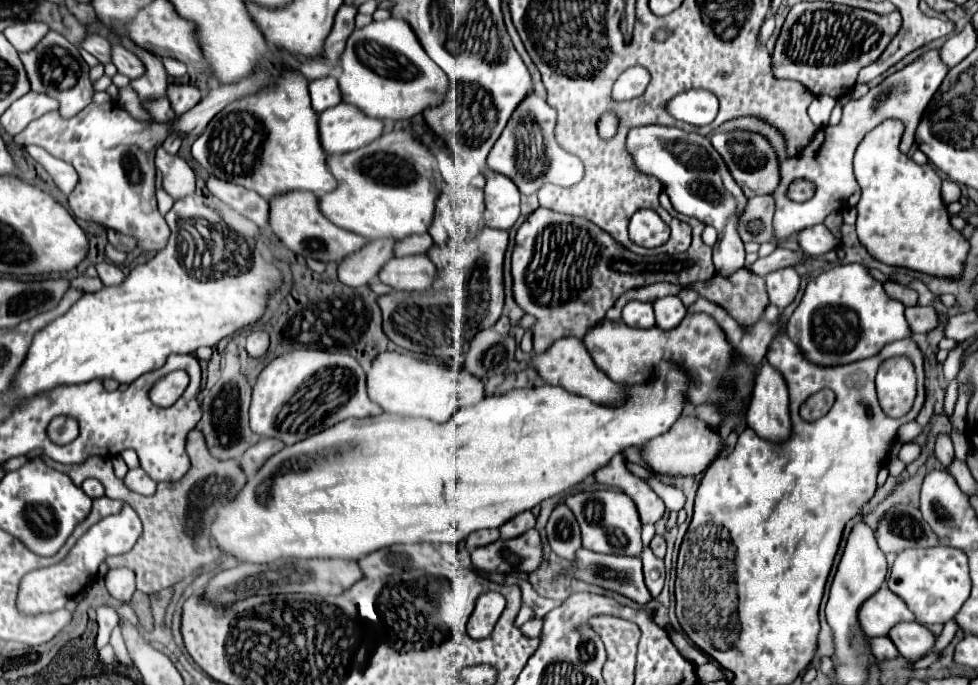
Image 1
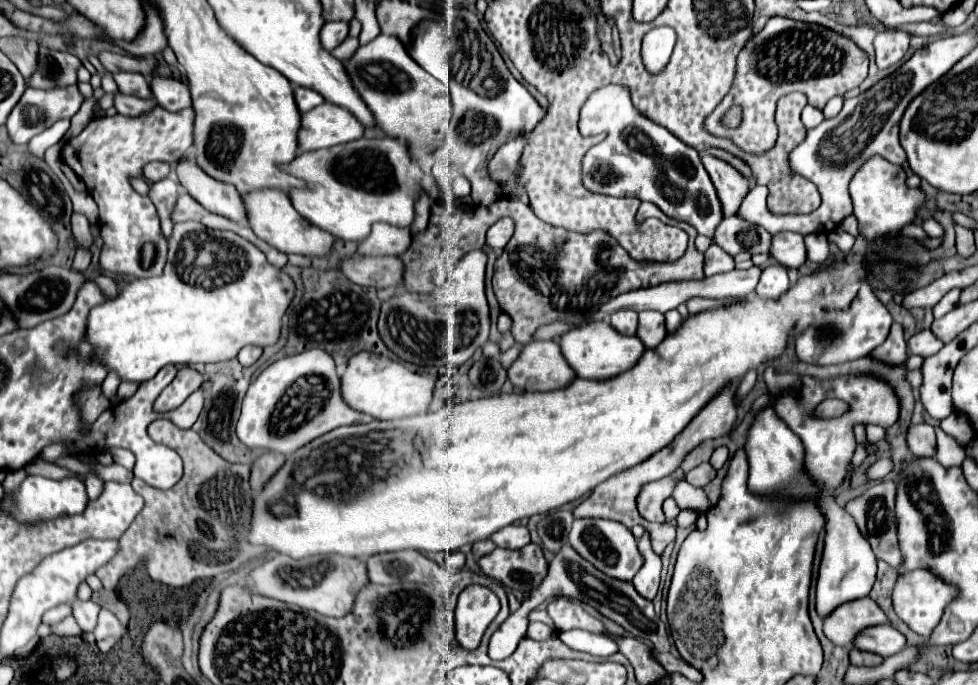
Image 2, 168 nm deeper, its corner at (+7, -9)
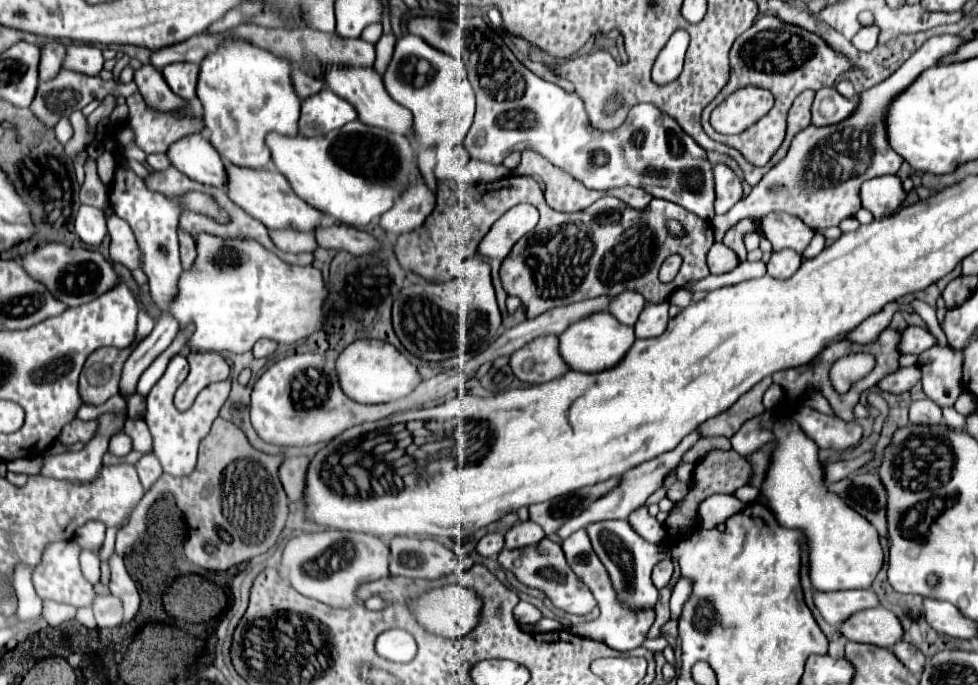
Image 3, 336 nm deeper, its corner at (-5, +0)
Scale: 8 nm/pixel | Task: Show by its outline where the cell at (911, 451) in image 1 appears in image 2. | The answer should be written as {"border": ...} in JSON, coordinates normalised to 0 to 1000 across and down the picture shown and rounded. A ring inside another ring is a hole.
{"border":[[[898,667],[898,673],[888,685],[888,693],[890,699],[904,699],[912,685],[914,685],[914,676],[910,670]]]}

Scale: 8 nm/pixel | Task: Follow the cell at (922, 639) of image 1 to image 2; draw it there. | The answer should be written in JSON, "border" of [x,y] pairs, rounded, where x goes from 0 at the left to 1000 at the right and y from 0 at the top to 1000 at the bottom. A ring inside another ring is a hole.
{"border":[[[896,912],[896,915],[883,918],[873,933],[873,945],[881,950],[892,950],[906,962],[910,956],[920,953],[926,945],[926,930],[912,912]]]}

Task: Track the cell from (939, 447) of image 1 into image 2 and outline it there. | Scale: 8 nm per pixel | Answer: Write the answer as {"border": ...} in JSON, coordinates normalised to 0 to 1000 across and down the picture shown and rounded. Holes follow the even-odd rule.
{"border":[[[949,618],[930,620],[928,653],[937,667],[957,667],[957,629]]]}

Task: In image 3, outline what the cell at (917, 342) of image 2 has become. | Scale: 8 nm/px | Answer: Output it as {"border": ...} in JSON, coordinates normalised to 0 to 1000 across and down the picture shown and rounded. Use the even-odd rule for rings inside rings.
{"border":[[[926,476],[920,485],[920,517],[937,517],[937,520],[941,520],[951,505],[957,505],[957,496],[949,485],[949,479]]]}

